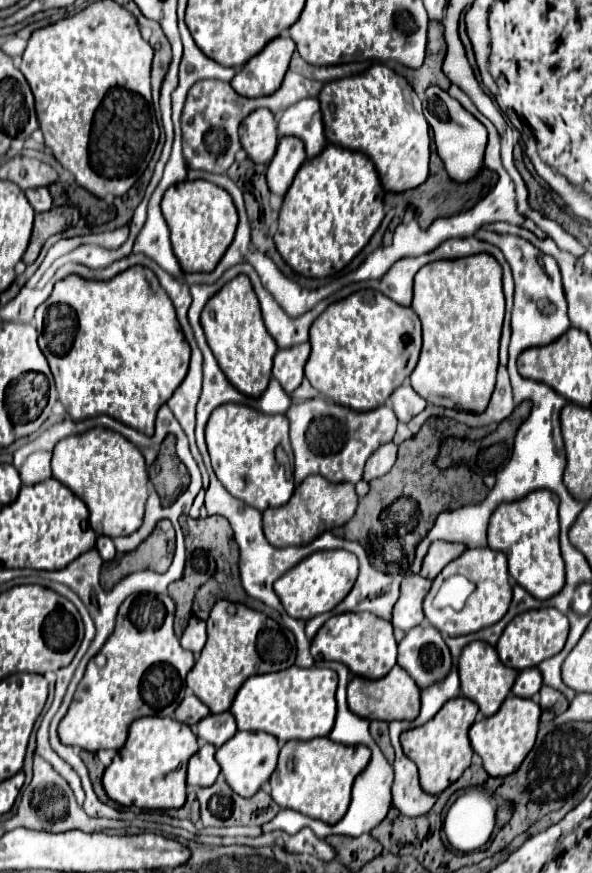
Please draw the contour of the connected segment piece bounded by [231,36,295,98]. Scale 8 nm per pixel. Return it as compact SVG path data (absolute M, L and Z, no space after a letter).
M279 36L271 40L239 70L239 74L231 80L231 86L247 98L259 98L275 92L283 82L293 52L295 44L291 38Z

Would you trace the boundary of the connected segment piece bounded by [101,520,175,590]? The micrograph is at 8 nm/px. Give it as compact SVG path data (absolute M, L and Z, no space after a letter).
M161 520L153 534L143 540L133 552L117 554L115 560L105 562L101 568L101 586L111 590L121 578L137 570L165 572L173 560L173 540L175 530L169 520Z

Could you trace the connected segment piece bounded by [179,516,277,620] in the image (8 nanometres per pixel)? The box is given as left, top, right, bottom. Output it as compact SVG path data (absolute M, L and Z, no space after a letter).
M181 516L179 518L179 524L183 528L183 534L185 534L185 544L189 548L189 534L193 534L193 544L197 546L203 546L211 552L211 556L215 558L217 562L217 570L215 570L215 576L209 578L209 582L199 588L197 596L195 596L195 602L193 602L193 614L201 620L207 620L209 618L209 612L213 608L213 604L223 598L223 600L231 600L231 602L241 602L253 610L259 610L259 612L265 612L267 616L275 618L277 612L267 608L263 602L259 600L253 600L251 596L245 594L245 590L239 586L239 550L237 550L237 544L235 544L235 538L233 538L233 530L227 522L227 518L223 516L207 516L207 518L199 518L199 520L193 520L189 516Z

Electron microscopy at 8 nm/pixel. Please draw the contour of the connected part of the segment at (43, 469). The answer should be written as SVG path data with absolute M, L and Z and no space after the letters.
M35 452L31 454L23 466L19 468L21 474L21 482L23 486L31 486L37 482L43 482L47 478L51 478L51 452Z

